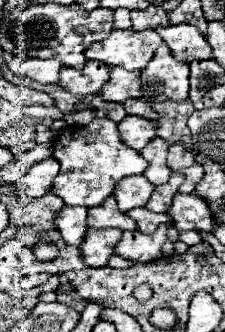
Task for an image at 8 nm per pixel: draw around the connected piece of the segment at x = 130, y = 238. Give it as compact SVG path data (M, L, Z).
M160 224L154 234L142 234L138 230L124 232L124 240L120 240L116 254L136 262L152 262L162 256L162 246L166 240L166 224Z

